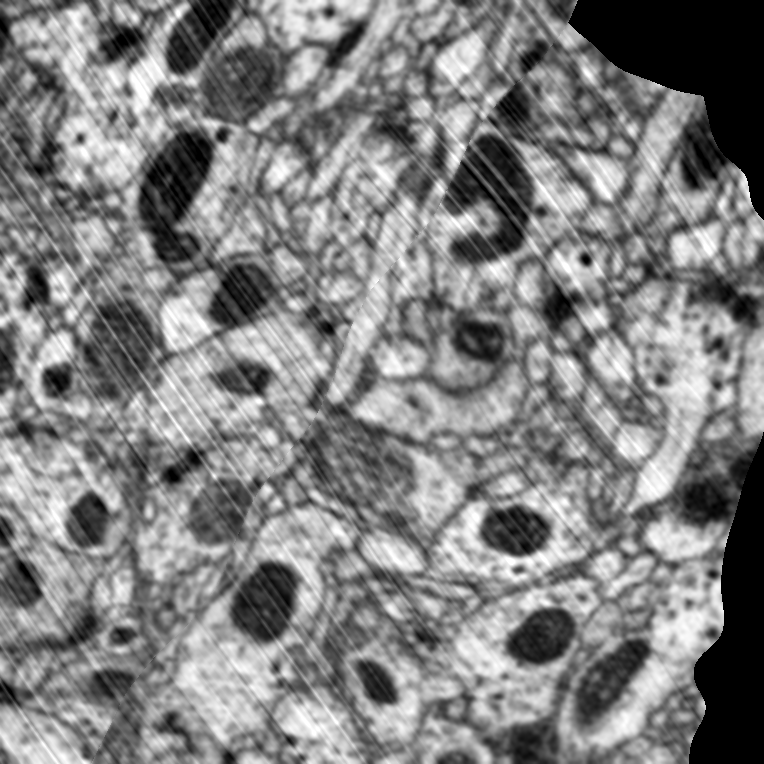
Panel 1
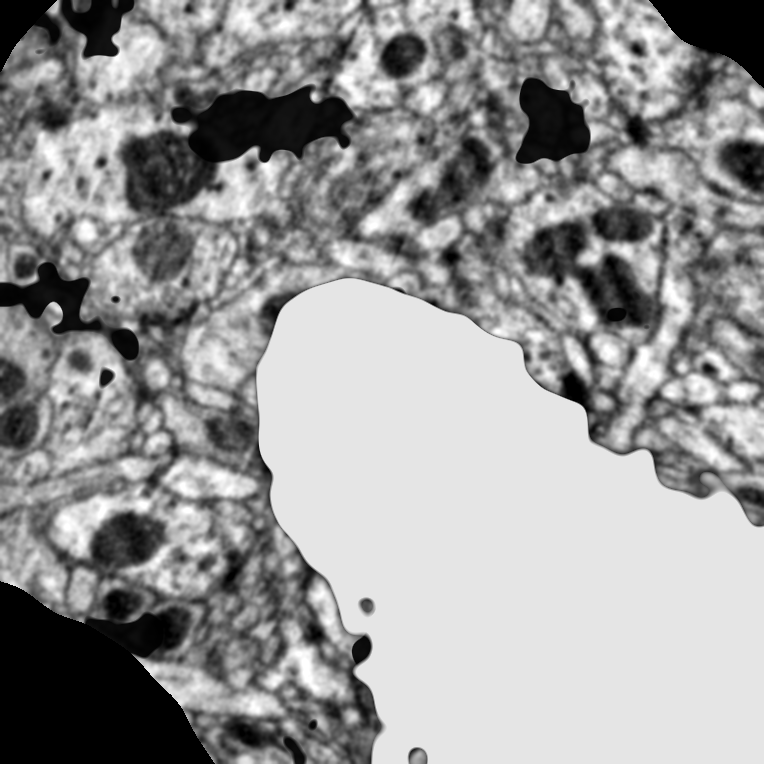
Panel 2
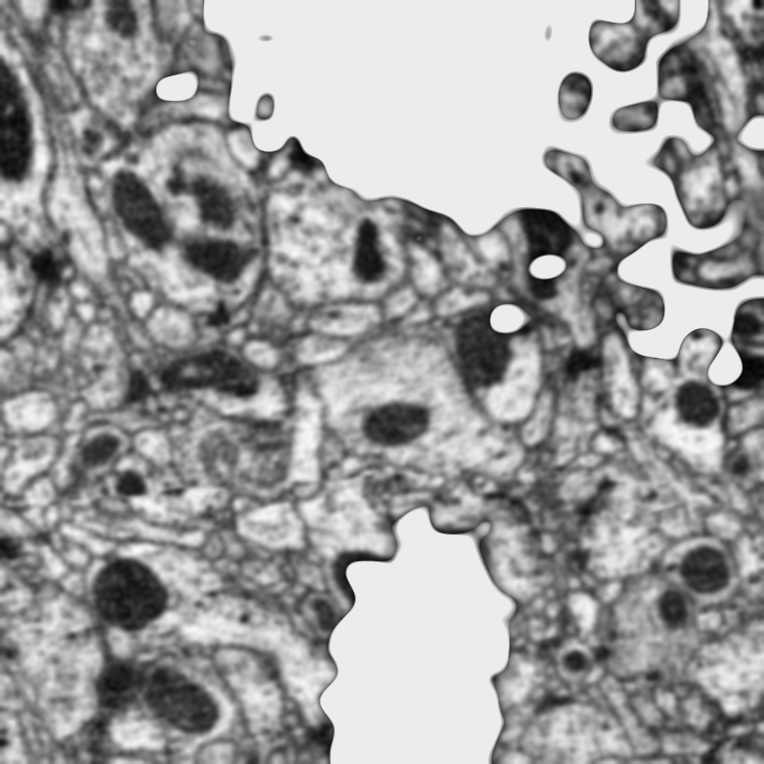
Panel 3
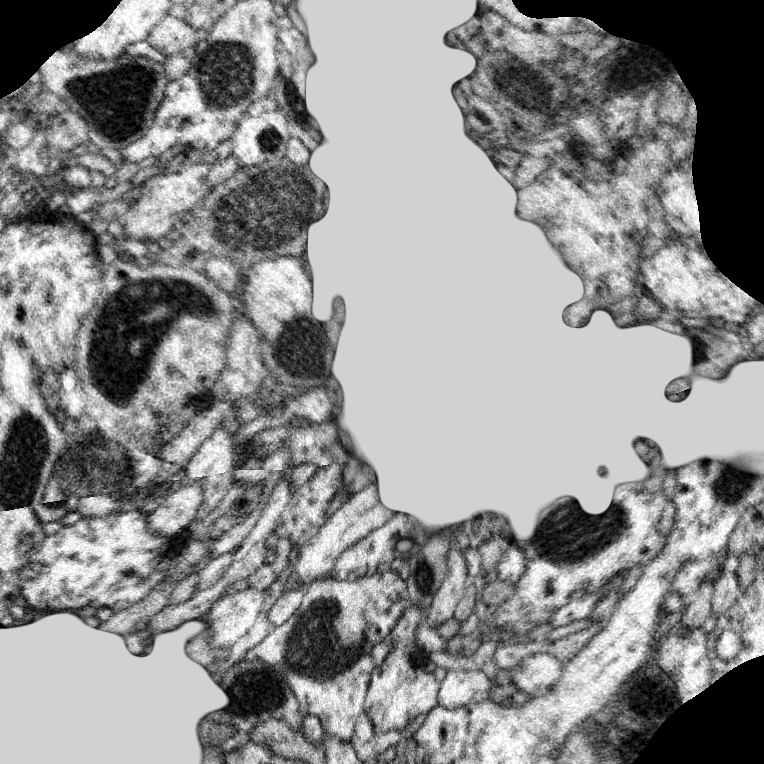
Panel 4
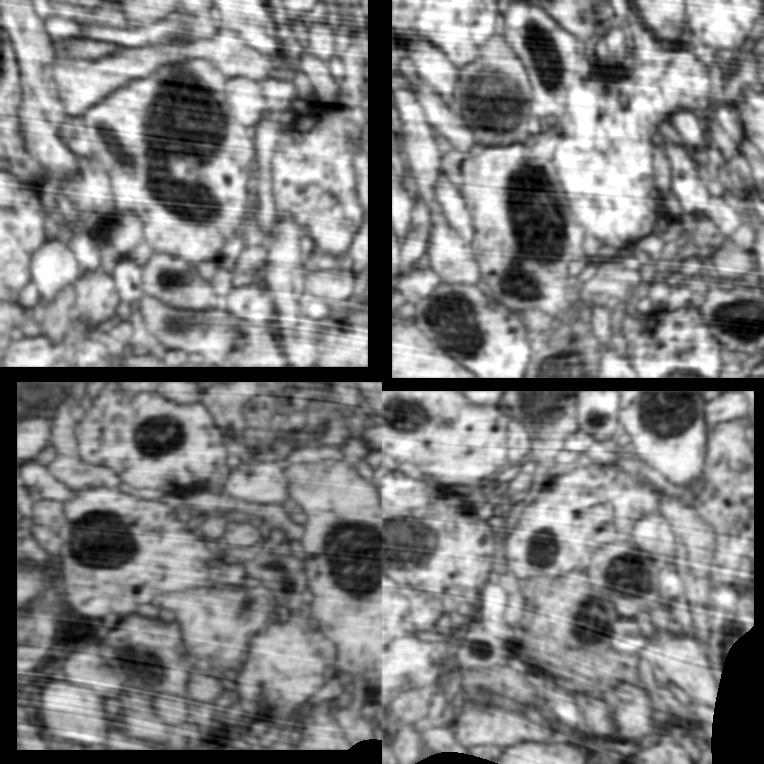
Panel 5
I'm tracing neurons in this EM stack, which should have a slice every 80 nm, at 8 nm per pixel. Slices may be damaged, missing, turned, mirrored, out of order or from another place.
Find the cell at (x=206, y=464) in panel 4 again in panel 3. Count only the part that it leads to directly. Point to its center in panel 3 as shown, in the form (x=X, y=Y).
(x=490, y=244)

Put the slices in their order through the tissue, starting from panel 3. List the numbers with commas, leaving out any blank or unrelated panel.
3, 2, 5, 1, 4

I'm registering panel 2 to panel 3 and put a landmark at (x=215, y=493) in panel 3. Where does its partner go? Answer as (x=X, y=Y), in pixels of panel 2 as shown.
(x=355, y=90)

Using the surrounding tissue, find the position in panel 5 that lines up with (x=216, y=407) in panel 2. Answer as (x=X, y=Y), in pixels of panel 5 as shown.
(x=525, y=422)

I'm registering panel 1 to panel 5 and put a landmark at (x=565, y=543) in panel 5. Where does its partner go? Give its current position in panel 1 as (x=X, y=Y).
(x=63, y=518)

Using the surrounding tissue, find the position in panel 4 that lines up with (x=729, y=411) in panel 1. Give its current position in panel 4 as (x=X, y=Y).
(x=558, y=763)

